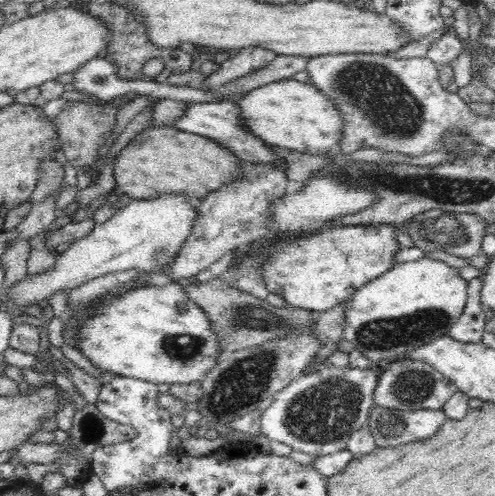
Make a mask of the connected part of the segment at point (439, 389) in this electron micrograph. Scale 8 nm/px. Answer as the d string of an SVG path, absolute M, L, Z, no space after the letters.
M410 358L398 359L380 366L378 385L375 390L374 400L376 406L386 407L399 411L415 411L420 409L440 410L444 403L459 390L456 385L442 373L430 366L427 362Z

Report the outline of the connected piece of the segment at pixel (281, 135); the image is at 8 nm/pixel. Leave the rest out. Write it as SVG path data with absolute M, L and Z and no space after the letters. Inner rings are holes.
M294 78L277 80L247 92L238 104L245 128L265 144L322 155L342 143L345 132L342 114L332 100L314 85L296 81Z

